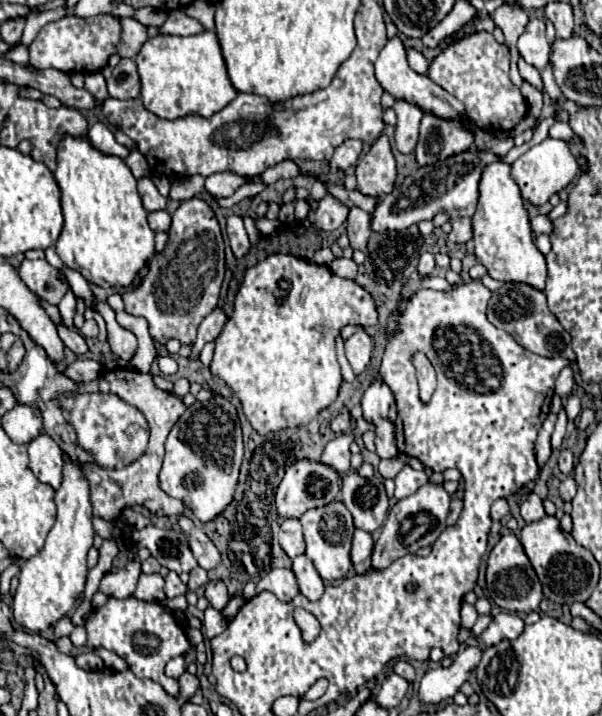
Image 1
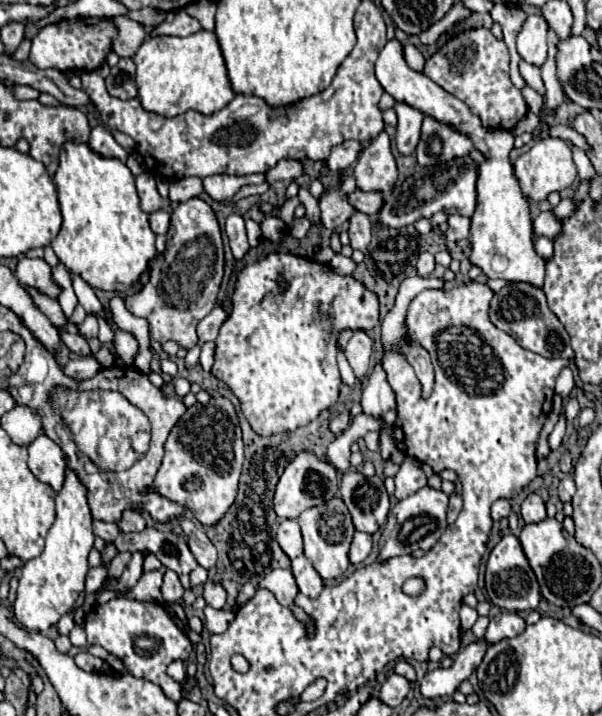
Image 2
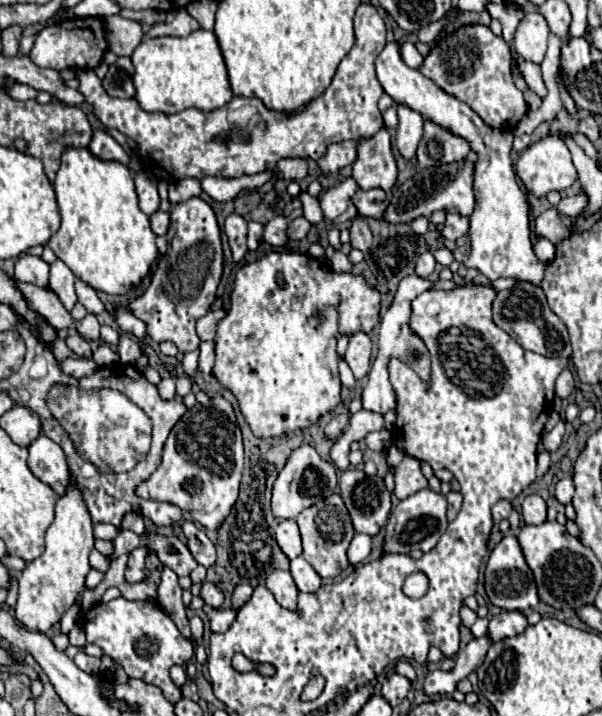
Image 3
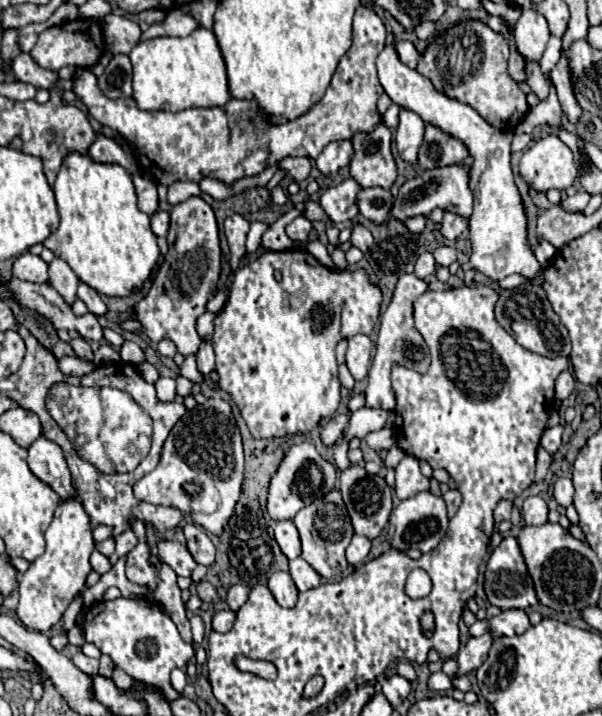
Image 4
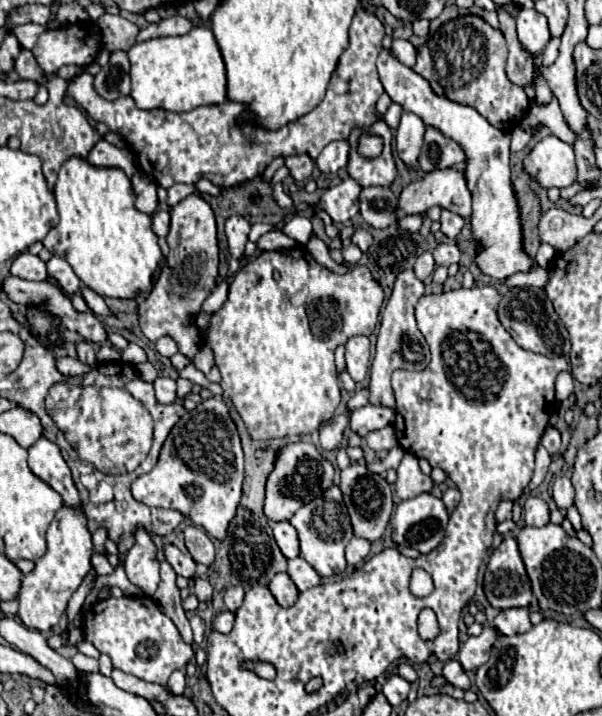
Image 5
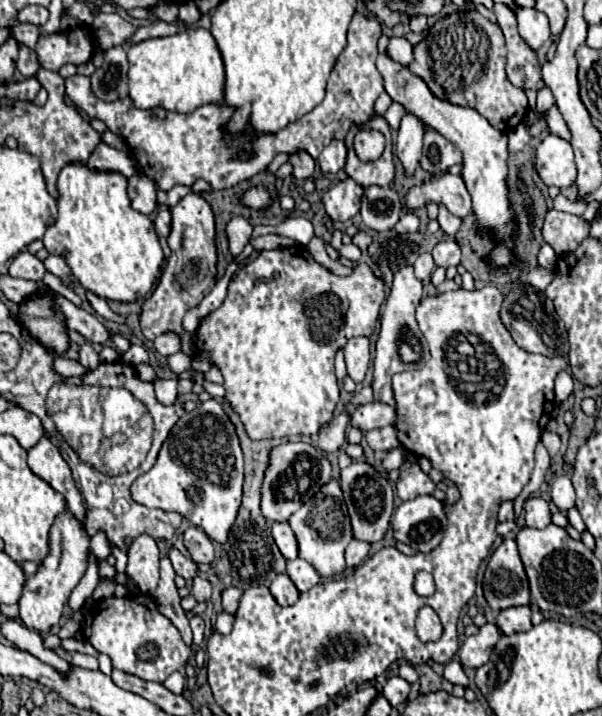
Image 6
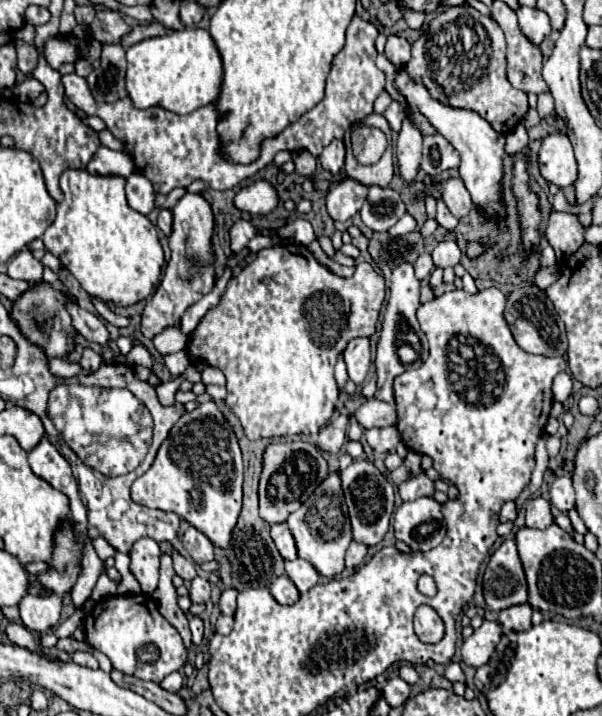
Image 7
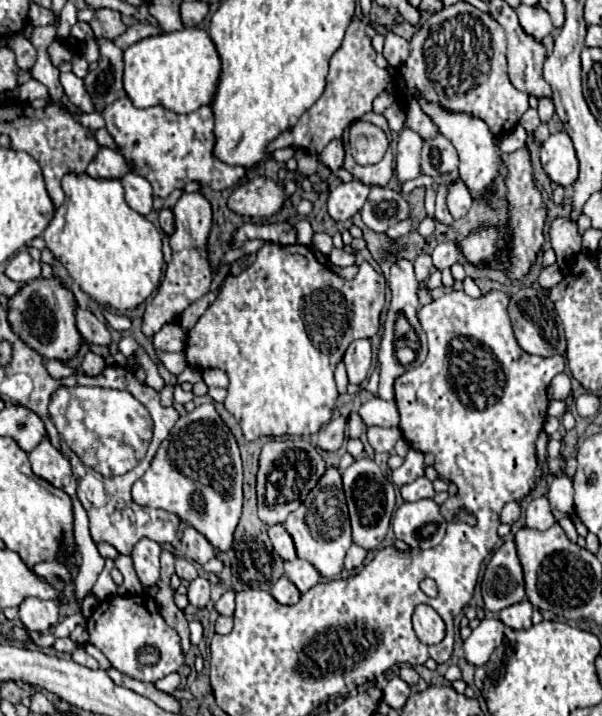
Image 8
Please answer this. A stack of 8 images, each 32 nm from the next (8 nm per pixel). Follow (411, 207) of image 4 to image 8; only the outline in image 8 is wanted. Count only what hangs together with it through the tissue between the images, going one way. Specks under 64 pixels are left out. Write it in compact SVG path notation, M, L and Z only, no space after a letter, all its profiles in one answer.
M454 182L450 192L448 192L448 210L452 214L454 220L466 216L466 212L472 206L472 196L468 192L468 188L462 182Z

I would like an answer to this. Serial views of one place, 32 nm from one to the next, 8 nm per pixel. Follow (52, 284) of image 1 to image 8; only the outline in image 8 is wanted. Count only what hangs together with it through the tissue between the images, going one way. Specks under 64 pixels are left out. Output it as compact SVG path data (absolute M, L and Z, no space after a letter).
M20 250L8 260L8 266L4 274L14 282L28 282L34 278L40 278L40 262L32 260L32 256L26 250Z

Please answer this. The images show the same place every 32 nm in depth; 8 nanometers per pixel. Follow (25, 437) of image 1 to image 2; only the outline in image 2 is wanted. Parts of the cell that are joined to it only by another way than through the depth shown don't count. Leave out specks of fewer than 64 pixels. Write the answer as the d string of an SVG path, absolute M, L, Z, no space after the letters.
M14 406L2 416L2 428L18 446L28 446L42 432L42 422L36 410L28 406Z

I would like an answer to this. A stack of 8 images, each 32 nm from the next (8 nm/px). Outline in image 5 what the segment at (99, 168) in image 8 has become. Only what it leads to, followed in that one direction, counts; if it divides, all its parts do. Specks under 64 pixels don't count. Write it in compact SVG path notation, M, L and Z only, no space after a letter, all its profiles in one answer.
M100 140L90 156L88 156L88 162L92 166L98 166L98 168L120 168L124 170L128 176L134 176L136 174L136 164L134 164L134 156L132 154L126 154L122 152L120 148L116 148L114 144L106 142L106 140Z

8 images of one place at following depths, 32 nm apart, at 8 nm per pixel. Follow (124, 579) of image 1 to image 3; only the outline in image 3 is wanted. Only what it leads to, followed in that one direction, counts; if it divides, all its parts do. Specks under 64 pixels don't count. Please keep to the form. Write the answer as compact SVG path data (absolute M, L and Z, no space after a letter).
M140 546L136 550L130 552L128 564L126 564L126 580L128 582L142 582L150 576L150 570L146 568L146 556L148 556L148 548Z

